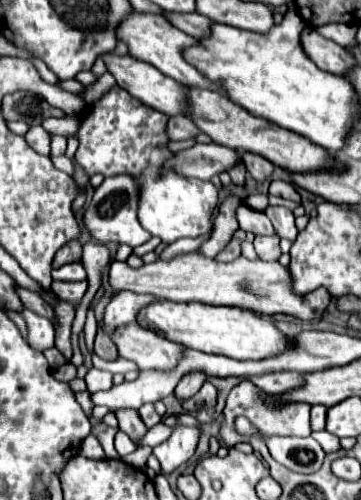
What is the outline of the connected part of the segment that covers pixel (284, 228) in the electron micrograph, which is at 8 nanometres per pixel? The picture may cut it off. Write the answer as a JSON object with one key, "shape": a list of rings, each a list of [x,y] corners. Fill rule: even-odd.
{"shape":[[[268,206],[266,216],[272,220],[272,226],[280,238],[288,238],[290,242],[296,240],[296,226],[294,226],[294,216],[288,208],[282,206]]]}

